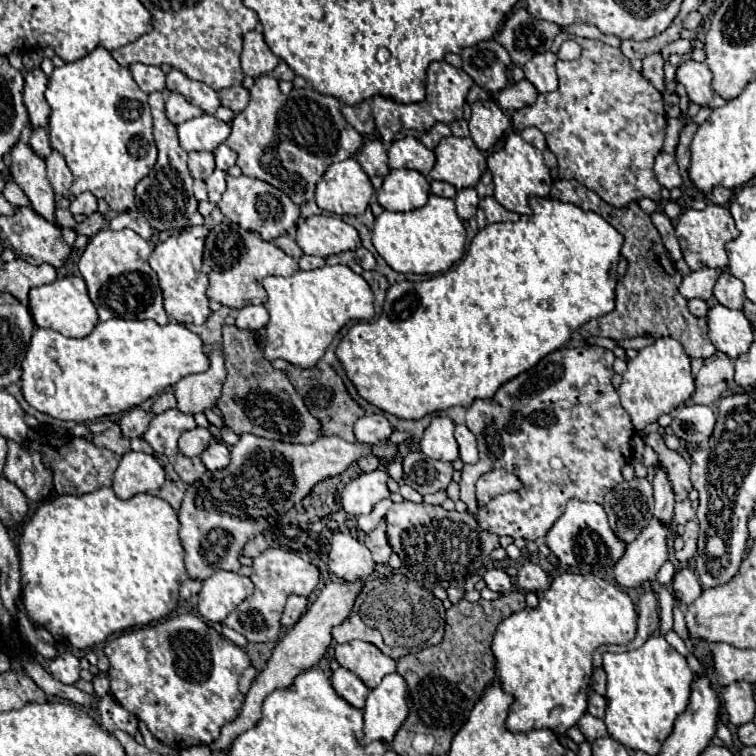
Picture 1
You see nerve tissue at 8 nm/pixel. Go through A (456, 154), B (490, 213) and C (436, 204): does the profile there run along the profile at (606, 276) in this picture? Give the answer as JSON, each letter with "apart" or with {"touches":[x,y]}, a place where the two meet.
{"A":"apart","B":{"touches":[499,222]},"C":{"touches":[457,262]}}

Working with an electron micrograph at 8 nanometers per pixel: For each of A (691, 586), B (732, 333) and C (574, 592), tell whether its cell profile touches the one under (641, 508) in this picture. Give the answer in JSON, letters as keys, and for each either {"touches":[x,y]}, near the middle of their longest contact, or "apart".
{"A":"apart","B":"apart","C":"apart"}

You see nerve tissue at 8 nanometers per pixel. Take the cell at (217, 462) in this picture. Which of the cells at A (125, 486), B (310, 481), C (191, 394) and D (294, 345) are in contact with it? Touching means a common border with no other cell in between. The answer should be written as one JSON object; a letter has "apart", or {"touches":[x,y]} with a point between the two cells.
{"A":"apart","B":{"touches":[223,467]},"C":"apart","D":"apart"}

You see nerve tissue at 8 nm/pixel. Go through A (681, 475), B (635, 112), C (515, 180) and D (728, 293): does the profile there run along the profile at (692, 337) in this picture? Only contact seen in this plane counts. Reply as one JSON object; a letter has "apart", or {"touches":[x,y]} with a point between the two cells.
{"A":"apart","B":{"touches":[598,193]},"C":{"touches":[551,188]},"D":"apart"}

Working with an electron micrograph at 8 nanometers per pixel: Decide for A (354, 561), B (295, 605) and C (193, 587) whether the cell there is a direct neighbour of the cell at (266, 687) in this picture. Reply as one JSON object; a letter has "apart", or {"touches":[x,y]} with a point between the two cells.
{"A":{"touches":[353,581]},"B":{"touches":[300,617]},"C":"apart"}

